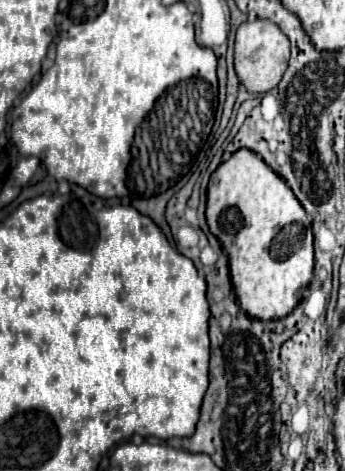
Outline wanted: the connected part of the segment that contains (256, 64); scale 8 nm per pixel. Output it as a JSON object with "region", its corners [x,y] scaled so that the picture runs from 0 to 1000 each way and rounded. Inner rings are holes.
{"region":[[[771,40],[713,45],[684,66],[684,100],[678,100],[678,142],[696,176],[719,197],[771,197],[812,176],[835,142],[835,79],[812,70],[812,57]]]}

